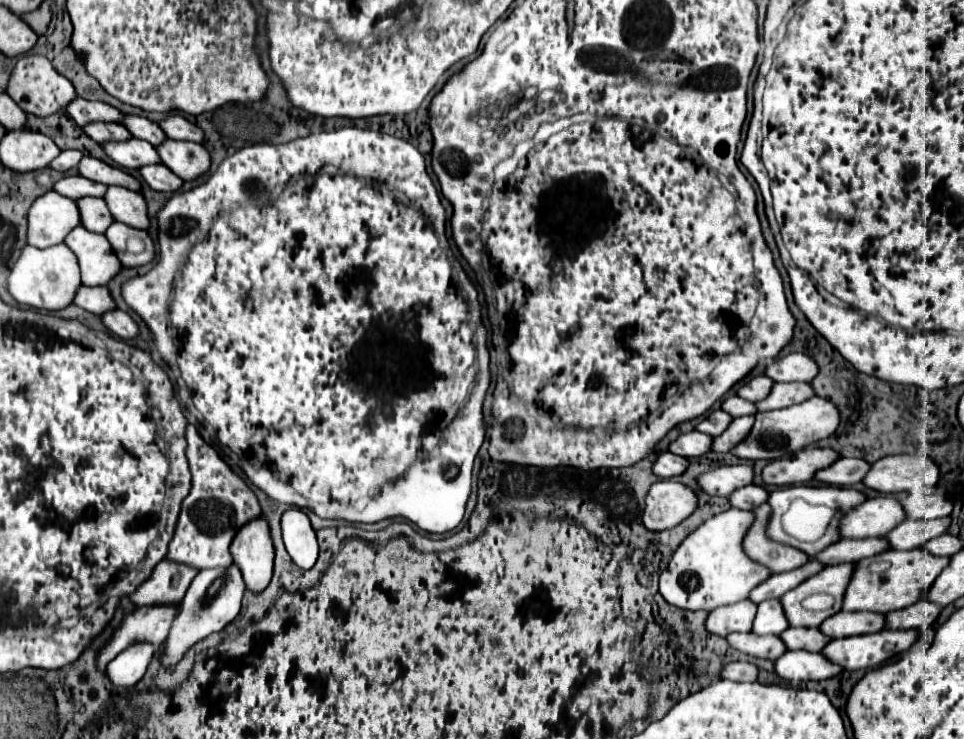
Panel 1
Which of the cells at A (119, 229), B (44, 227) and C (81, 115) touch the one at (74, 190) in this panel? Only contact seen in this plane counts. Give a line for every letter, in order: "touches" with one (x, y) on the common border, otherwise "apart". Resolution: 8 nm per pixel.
A: apart
B: touches (63, 195)
C: apart

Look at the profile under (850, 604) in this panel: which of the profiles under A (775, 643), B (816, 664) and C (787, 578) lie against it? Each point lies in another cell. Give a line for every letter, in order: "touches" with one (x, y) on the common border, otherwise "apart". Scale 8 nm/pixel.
A: apart
B: apart
C: apart

